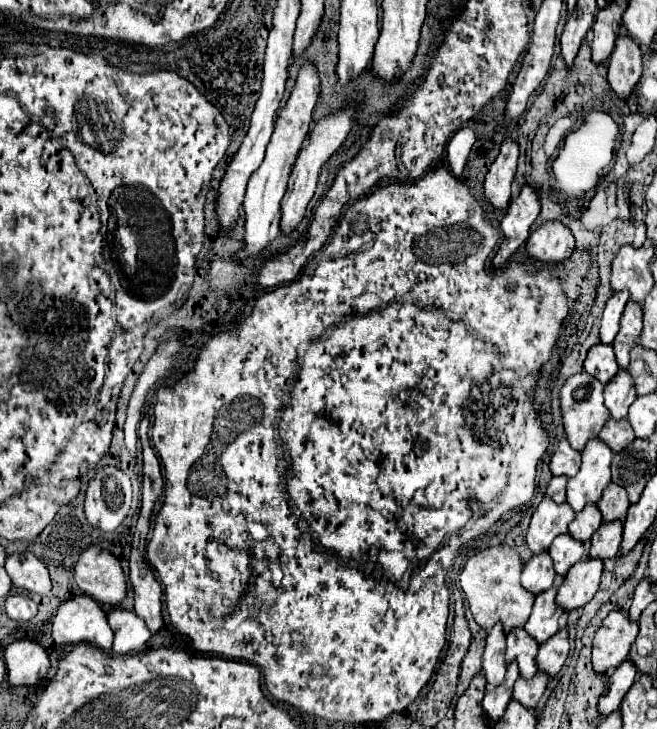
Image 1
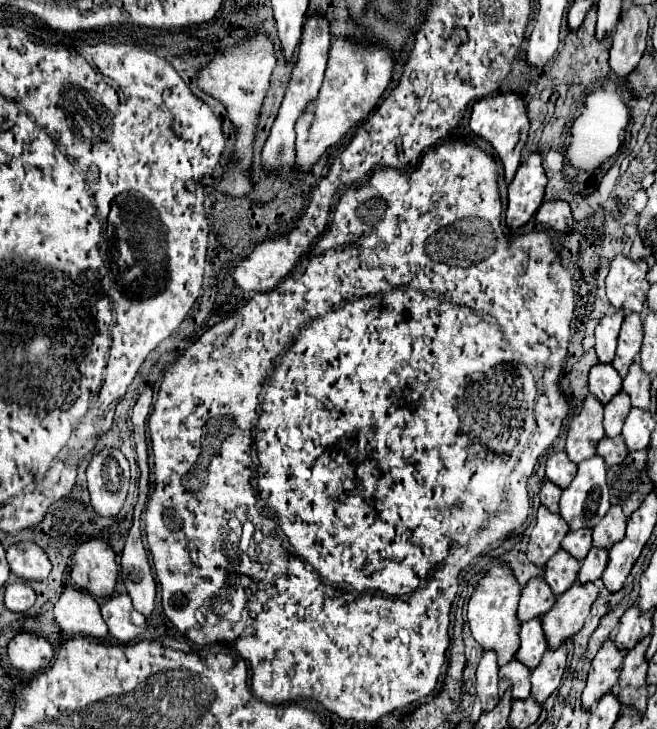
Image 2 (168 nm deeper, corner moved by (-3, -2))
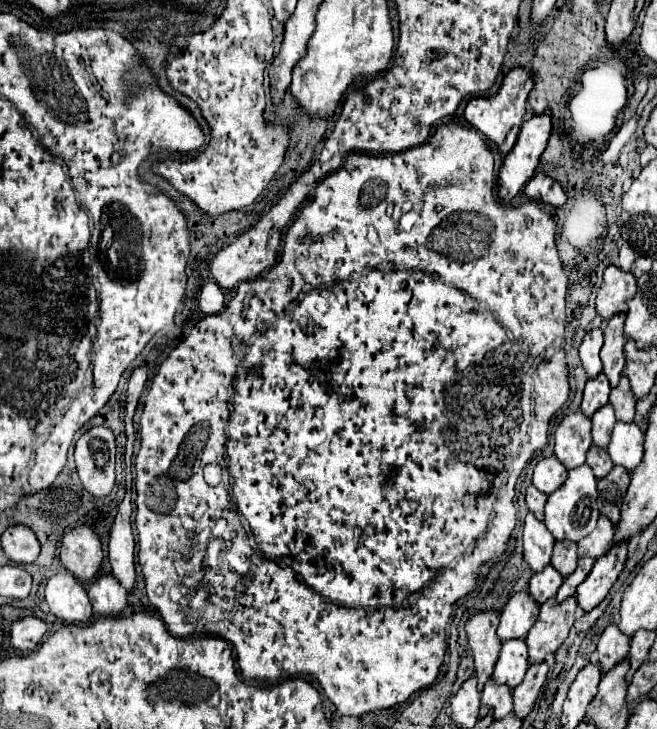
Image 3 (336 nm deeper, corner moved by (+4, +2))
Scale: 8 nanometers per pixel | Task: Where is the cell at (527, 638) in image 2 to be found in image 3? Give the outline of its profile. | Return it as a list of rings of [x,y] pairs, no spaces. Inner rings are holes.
[[[525,639],[503,641],[503,649],[493,671],[493,679],[497,683],[509,683],[509,687],[517,687],[523,681],[527,669],[529,669],[529,655]]]

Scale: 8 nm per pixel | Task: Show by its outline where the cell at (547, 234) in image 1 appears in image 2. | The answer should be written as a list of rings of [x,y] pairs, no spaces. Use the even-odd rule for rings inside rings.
[[[544,201],[540,209],[536,211],[536,219],[552,229],[560,231],[570,231],[572,229],[572,215],[570,215],[570,205],[568,201]]]

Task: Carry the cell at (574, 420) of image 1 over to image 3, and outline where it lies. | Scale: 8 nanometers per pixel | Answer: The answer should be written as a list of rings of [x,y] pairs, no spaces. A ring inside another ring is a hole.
[[[575,411],[563,417],[555,431],[555,457],[567,469],[573,469],[585,463],[585,453],[591,443],[591,419],[581,411]]]

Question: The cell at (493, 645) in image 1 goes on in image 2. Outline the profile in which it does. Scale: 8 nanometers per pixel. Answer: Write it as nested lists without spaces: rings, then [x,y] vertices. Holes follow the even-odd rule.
[[[484,651],[482,661],[476,669],[476,693],[482,711],[492,711],[498,705],[498,665],[494,651]]]

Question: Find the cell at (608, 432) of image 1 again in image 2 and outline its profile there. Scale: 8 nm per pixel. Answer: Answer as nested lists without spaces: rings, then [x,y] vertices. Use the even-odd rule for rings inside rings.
[[[604,437],[604,439],[598,443],[596,455],[600,455],[600,457],[604,459],[606,467],[614,467],[614,465],[618,465],[618,463],[624,461],[624,457],[628,455],[628,451],[626,451],[626,445],[624,445],[622,437],[614,437],[614,439]]]

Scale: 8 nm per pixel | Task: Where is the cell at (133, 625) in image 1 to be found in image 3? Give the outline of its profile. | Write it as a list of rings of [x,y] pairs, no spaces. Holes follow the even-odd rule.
[[[101,575],[89,587],[89,601],[97,617],[117,617],[127,607],[127,591],[113,575]]]

